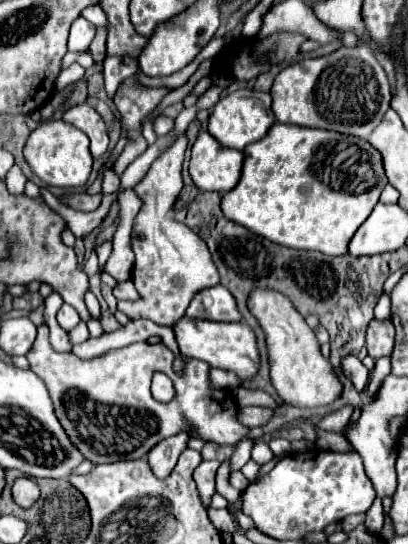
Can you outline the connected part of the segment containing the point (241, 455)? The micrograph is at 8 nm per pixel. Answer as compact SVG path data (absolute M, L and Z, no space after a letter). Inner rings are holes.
M242 438L236 448L234 454L230 456L230 470L240 470L248 460L250 460L250 450L252 450L252 440L250 438Z

